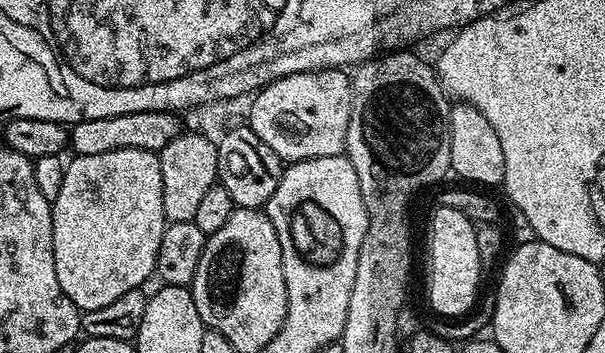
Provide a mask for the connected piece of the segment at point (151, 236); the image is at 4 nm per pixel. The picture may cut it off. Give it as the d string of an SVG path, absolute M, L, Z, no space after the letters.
M110 150L110 154L73 155L67 161L62 178L62 190L58 190L58 198L52 201L52 245L54 246L54 274L58 274L58 286L70 302L80 309L81 313L98 310L122 298L122 294L130 294L130 290L144 286L148 279L153 279L158 258L158 246L162 246L162 234L166 227L162 210L162 166L160 157L155 152L146 150Z

